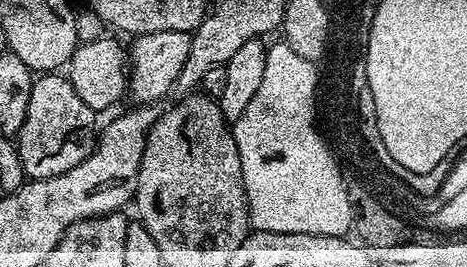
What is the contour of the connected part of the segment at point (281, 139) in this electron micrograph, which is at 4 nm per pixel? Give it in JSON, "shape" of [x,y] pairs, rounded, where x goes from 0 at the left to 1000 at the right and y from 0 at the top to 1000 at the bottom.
{"shape":[[[612,150],[595,154],[574,169],[559,330],[499,461],[537,846],[595,876],[732,891],[756,861],[752,783],[709,592],[668,491],[668,363],[685,333],[679,247],[636,210]]]}

